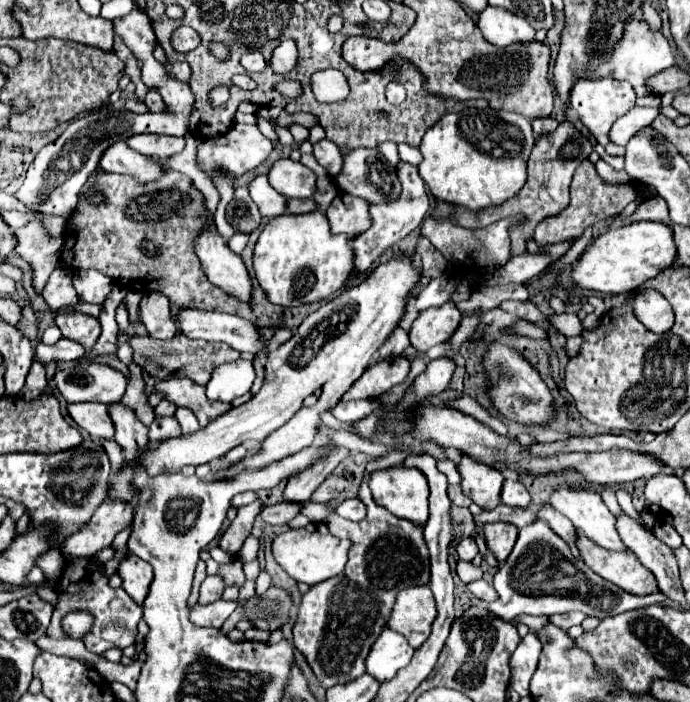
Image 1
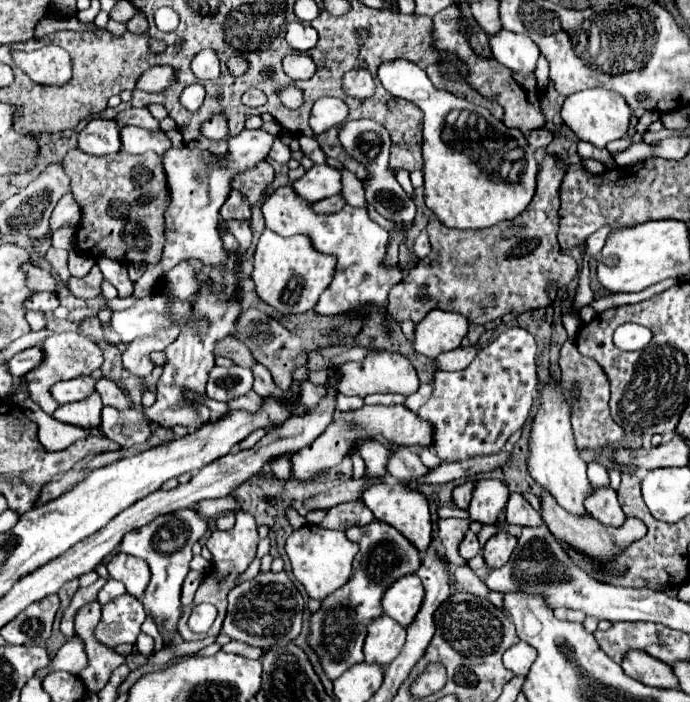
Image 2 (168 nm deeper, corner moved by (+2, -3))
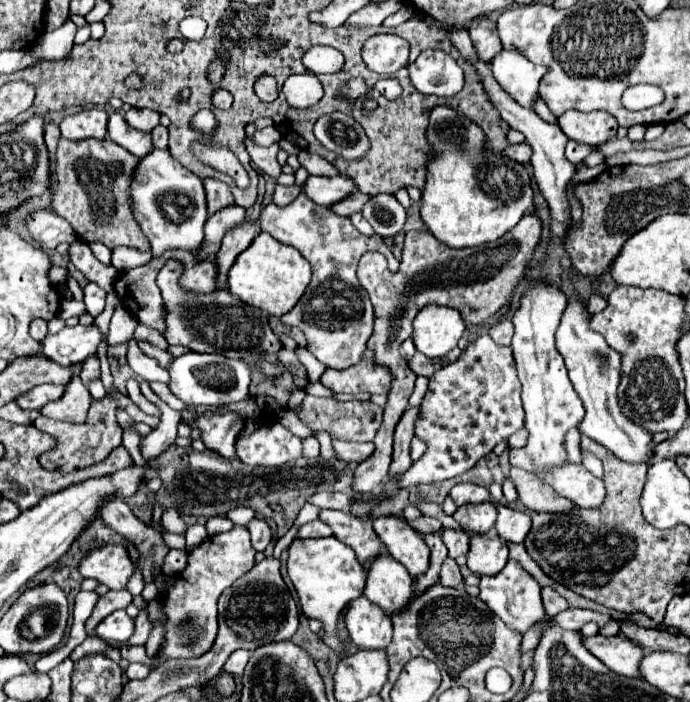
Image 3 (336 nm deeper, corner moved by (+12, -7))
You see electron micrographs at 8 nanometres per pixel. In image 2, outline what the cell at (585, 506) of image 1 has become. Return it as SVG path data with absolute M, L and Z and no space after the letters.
M550 378L542 390L540 390L540 408L532 420L530 430L530 456L526 460L530 476L546 490L552 492L552 496L558 500L558 504L574 514L584 514L584 498L590 492L590 480L586 476L586 462L578 452L574 432L570 426L572 416L572 404L570 400L578 398L578 382L572 384L572 390L566 392L560 378Z

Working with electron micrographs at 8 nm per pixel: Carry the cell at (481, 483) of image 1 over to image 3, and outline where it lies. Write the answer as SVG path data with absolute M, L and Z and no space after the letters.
M492 502L482 504L466 504L460 506L454 514L454 520L462 526L464 532L470 534L486 534L494 528L496 522L496 506Z

